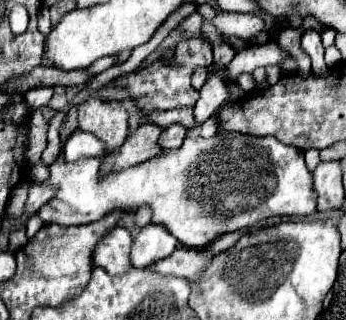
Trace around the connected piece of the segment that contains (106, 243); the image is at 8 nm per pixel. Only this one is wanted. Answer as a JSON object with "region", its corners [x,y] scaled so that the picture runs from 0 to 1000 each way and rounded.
{"region":[[[329,709],[312,734],[301,734],[266,791],[266,822],[295,834],[312,859],[347,859],[370,847],[370,803],[376,803],[382,741],[370,716]]]}

